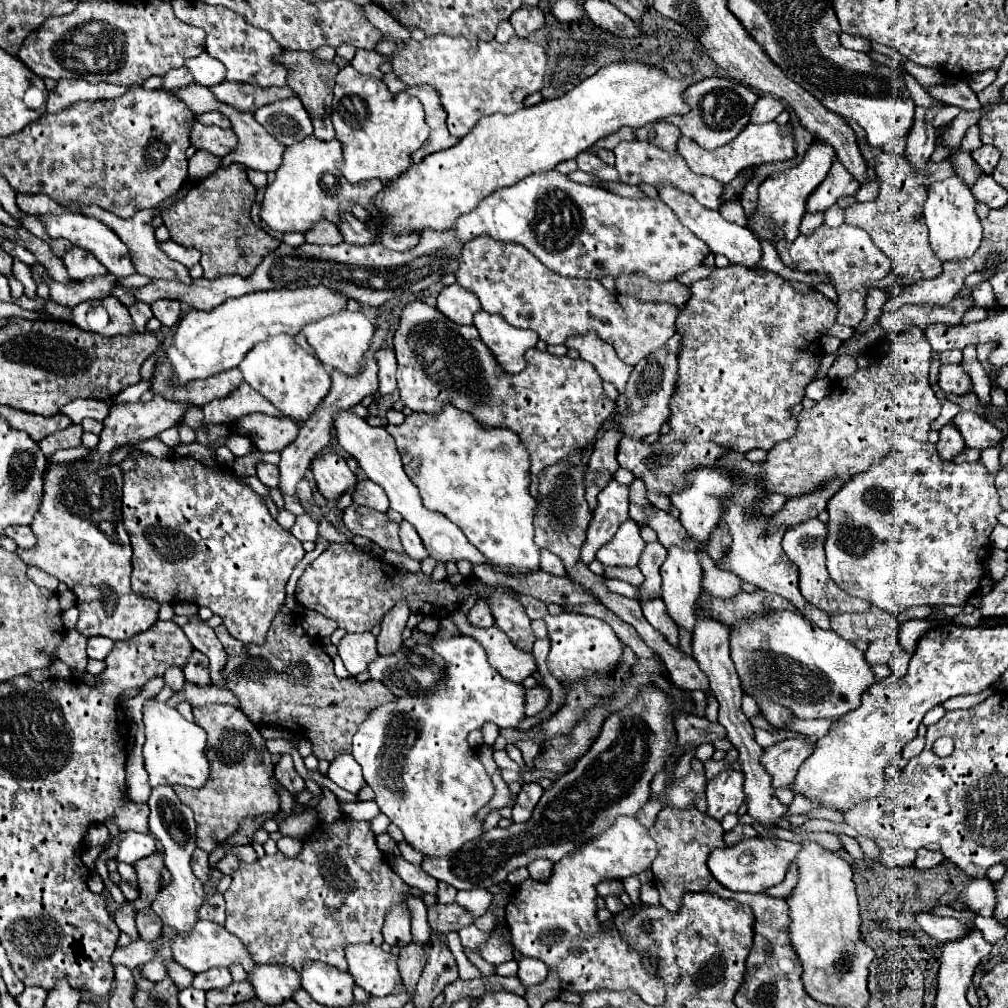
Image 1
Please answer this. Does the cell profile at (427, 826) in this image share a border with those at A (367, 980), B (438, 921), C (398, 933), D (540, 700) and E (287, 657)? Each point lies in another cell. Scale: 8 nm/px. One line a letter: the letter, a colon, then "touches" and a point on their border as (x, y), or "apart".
A: apart
B: apart
C: apart
D: touches (524, 703)
E: touches (365, 719)

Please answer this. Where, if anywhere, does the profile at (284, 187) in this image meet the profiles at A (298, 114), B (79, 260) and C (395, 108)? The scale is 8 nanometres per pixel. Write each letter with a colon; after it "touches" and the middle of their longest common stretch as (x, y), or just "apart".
A: touches (298, 142)
B: apart
C: touches (341, 172)

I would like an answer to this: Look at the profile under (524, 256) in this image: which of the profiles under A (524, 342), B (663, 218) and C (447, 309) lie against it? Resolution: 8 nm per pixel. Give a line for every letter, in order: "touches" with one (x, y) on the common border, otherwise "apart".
A: touches (510, 323)
B: touches (533, 255)
C: touches (471, 291)

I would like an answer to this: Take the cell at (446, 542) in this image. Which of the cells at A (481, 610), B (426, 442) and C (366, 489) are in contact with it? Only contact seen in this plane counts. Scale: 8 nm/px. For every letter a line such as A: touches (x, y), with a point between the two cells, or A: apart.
A: apart
B: touches (442, 513)
C: touches (382, 488)

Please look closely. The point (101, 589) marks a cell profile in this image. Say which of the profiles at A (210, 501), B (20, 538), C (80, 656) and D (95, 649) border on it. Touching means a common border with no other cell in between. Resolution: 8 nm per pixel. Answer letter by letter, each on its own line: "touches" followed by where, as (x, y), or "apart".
A: touches (131, 549)
B: touches (35, 540)
C: touches (80, 633)
D: touches (102, 636)

